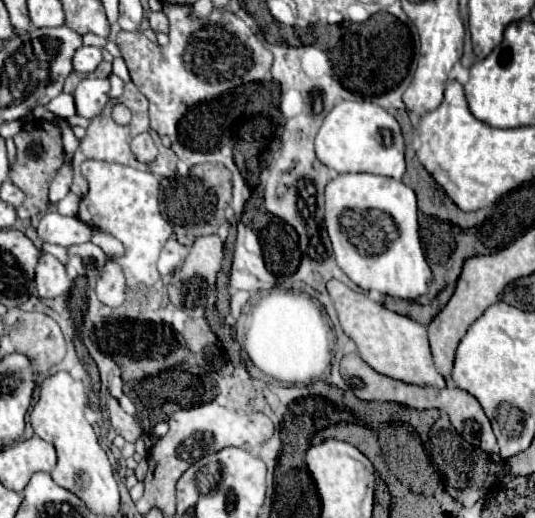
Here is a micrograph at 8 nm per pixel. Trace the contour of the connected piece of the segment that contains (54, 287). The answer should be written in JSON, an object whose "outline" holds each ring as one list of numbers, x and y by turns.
{"outline":[[45,253,39,259,37,273,35,273,35,285,37,285,37,295,41,299,51,299,71,289,71,281,67,277,65,265,49,253]]}

